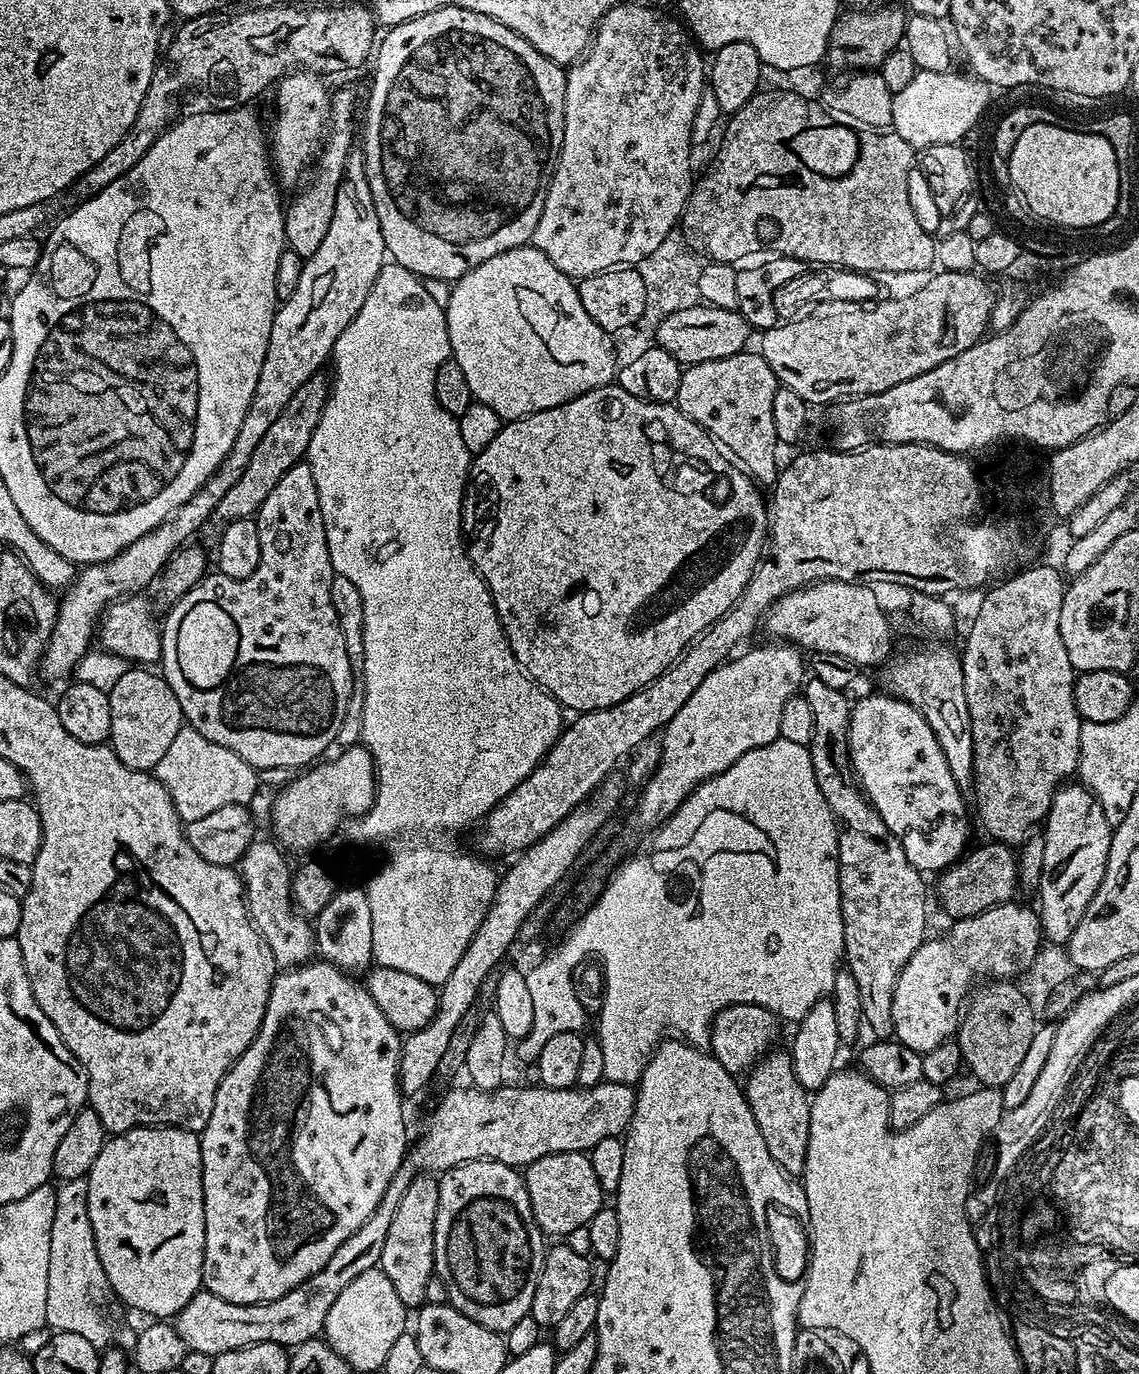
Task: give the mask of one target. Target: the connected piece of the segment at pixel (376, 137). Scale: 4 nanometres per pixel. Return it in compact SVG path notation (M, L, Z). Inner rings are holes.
M461 8L434 10L430 14L395 24L383 33L374 52L374 64L375 60L372 89L368 92L368 117L362 120L362 147L366 158L366 178L370 180L370 194L374 194L374 210L378 210L378 222L382 226L387 255L425 281L442 279L455 282L474 270L474 266L486 262L486 258L494 258L494 254L502 254L511 248L525 247L532 239L534 226L538 226L548 183L552 180L562 146L565 69L534 50L526 38L514 34L514 30L502 26L502 22L486 18L486 14L474 14L474 10Z

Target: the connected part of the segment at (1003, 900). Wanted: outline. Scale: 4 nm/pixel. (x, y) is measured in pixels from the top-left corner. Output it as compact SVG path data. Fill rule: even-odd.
M997 842L987 843L981 848L973 847L951 868L946 868L939 873L940 904L956 920L965 920L967 916L982 914L994 906L1007 904L1015 897L1012 895L1018 892L1017 853L1009 845Z

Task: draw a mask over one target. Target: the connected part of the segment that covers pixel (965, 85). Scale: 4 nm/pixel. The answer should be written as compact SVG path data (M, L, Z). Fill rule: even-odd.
M956 70L946 72L921 72L917 71L914 82L909 82L903 90L892 97L892 127L913 149L923 150L935 144L959 144L964 135L980 120L980 115L988 108L989 85L976 79L971 74L959 76Z

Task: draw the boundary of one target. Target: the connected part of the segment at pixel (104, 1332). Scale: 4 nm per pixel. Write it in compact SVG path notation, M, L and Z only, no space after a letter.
M65 1180L55 1185L54 1226L50 1226L50 1270L46 1277L46 1325L53 1332L82 1334L98 1350L113 1343L112 1287L102 1270L94 1230L90 1226L88 1181Z

